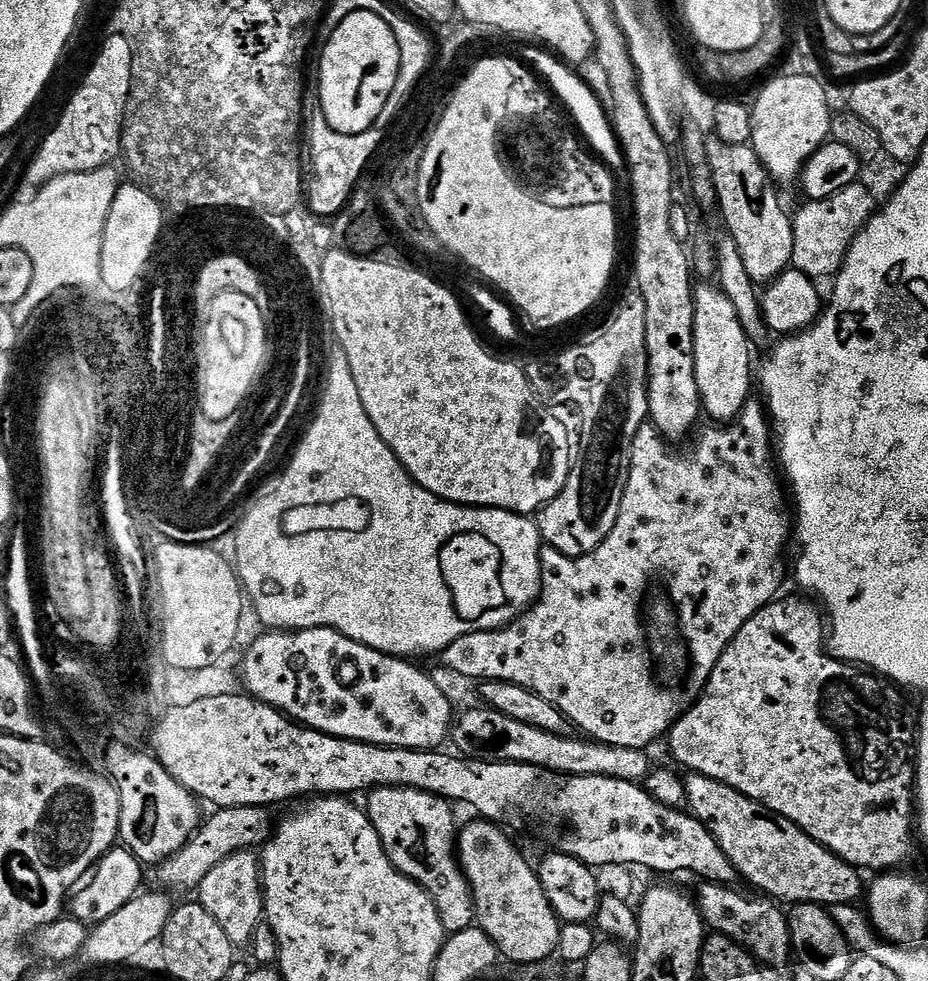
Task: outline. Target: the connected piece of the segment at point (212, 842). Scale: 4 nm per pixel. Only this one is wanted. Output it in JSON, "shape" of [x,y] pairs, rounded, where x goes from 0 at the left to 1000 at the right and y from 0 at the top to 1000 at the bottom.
{"shape":[[[233,824],[230,832],[219,837],[214,845],[198,861],[179,876],[167,882],[169,902],[178,906],[207,905],[214,906],[218,895],[235,883],[248,871],[265,869],[283,861],[295,844],[295,836],[289,833],[290,825],[279,824]]]}

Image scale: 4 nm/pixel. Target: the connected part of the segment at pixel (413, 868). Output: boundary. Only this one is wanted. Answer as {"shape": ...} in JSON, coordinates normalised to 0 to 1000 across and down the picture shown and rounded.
{"shape":[[[403,803],[395,808],[397,820],[394,827],[403,846],[407,846],[407,854],[420,875],[420,879],[438,895],[442,895],[468,919],[472,928],[472,936],[476,940],[480,951],[497,950],[513,942],[513,925],[509,908],[504,902],[504,896],[500,888],[496,886],[492,870],[489,867],[489,857],[494,852],[494,839],[487,829],[488,821],[476,811],[470,811],[467,807],[456,807],[450,803]]]}

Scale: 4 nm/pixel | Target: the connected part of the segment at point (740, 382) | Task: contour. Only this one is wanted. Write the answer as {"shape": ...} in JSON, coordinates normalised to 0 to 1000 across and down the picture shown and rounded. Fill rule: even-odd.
{"shape":[[[770,288],[749,291],[748,304],[748,381],[752,385],[752,402],[760,421],[772,428],[789,430],[803,419],[806,403],[813,400],[810,355],[791,308]]]}

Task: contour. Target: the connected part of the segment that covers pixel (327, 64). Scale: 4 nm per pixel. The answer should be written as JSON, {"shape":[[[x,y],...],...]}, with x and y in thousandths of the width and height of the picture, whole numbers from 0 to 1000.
{"shape":[[[383,12],[377,14],[360,31],[360,39],[356,39],[349,46],[349,58],[345,61],[343,72],[345,75],[345,107],[351,116],[351,124],[360,134],[370,139],[390,137],[400,131],[405,121],[414,118],[414,110],[422,99],[422,93],[429,80],[431,57],[429,43],[419,27],[412,17],[401,12]]]}

